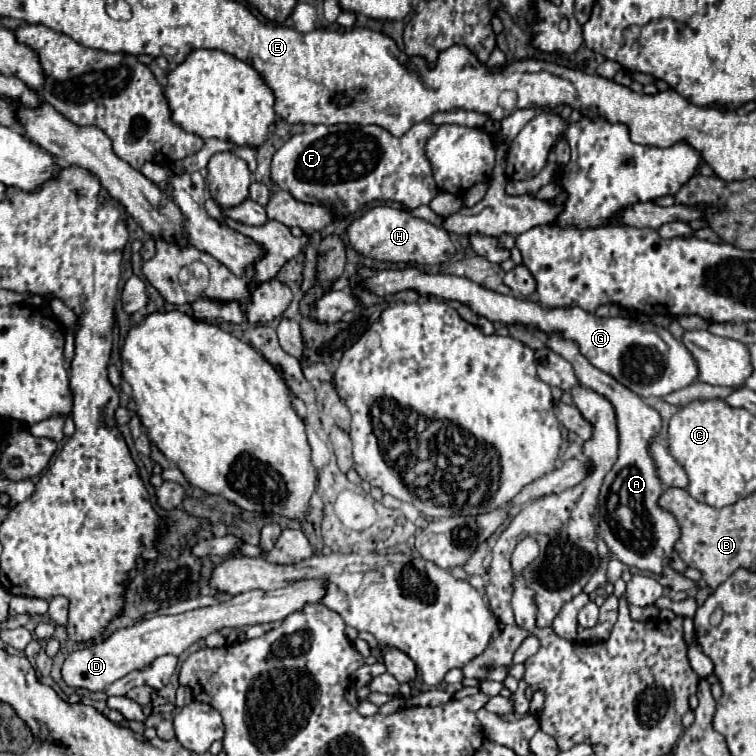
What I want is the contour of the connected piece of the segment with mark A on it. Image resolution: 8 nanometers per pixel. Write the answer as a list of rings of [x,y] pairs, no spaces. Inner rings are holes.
[[[551,334],[549,340],[547,340],[547,346],[553,352],[561,354],[567,362],[571,362],[573,370],[575,370],[575,376],[579,378],[579,384],[597,392],[597,394],[603,394],[613,404],[615,414],[617,414],[619,458],[613,464],[611,472],[605,476],[603,486],[601,486],[601,494],[599,494],[599,518],[601,518],[599,526],[603,530],[603,540],[607,542],[611,554],[619,562],[623,562],[627,566],[635,566],[639,570],[653,572],[653,574],[663,574],[663,570],[671,564],[671,554],[675,552],[675,544],[679,542],[681,530],[679,530],[677,518],[657,504],[659,496],[665,492],[665,486],[657,476],[657,466],[655,466],[655,460],[649,452],[649,446],[661,430],[659,412],[655,408],[651,408],[649,404],[645,404],[645,400],[639,394],[625,388],[613,376],[609,376],[609,374],[597,370],[595,366],[591,366],[589,360],[585,360],[585,356],[581,356],[579,348],[571,340],[563,340],[561,336]],[[617,506],[629,506],[635,512],[635,516],[643,518],[643,522],[649,528],[645,532],[641,532],[641,536],[635,536],[635,534],[627,532],[611,516],[611,512]]]

